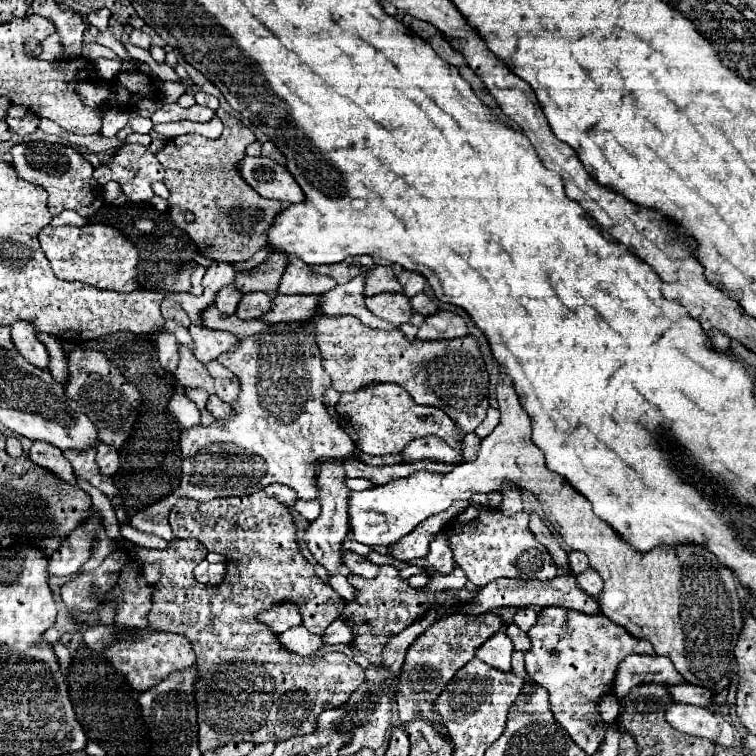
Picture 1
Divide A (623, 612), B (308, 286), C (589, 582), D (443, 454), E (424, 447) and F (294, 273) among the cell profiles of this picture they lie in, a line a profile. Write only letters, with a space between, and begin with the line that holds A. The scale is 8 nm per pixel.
A
B F
C
D E

